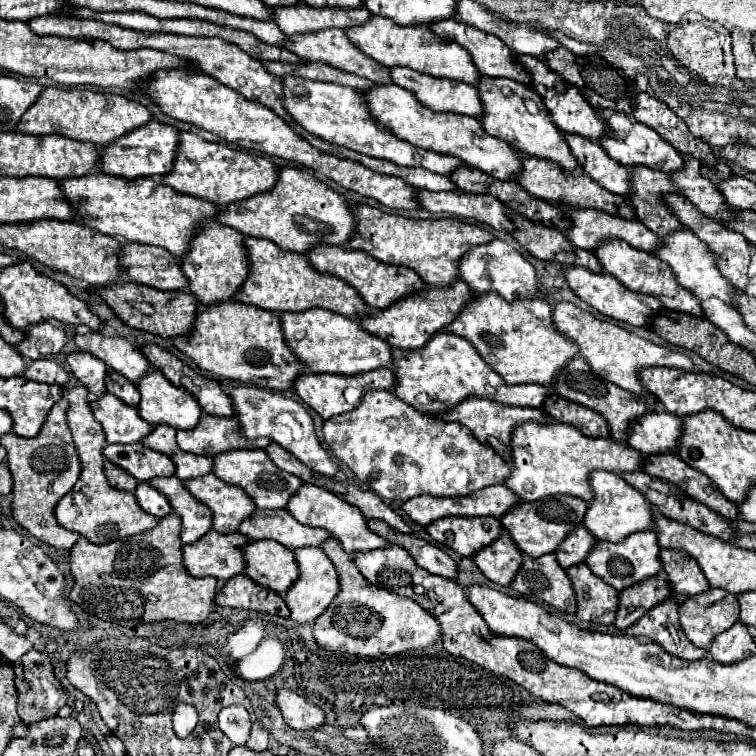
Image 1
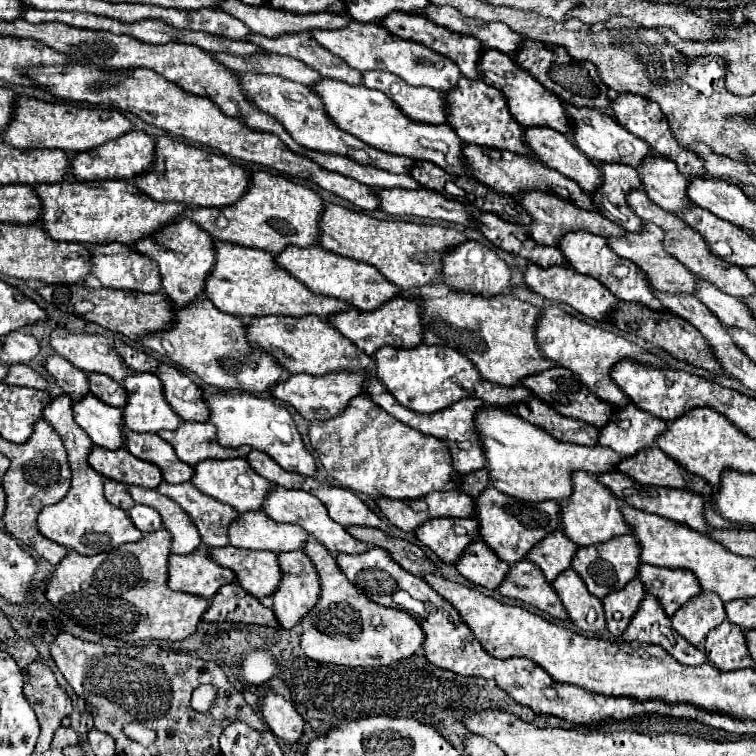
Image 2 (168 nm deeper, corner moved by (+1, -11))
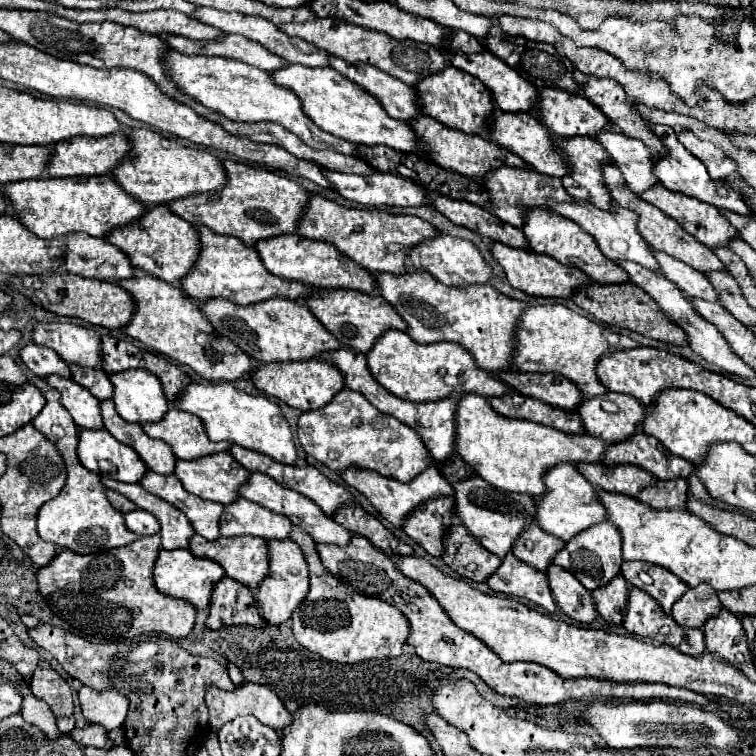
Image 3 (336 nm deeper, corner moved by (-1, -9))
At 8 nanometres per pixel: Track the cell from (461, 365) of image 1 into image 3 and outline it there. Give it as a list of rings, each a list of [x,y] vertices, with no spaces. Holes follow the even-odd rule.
[[[389,331],[373,349],[367,353],[367,365],[373,377],[393,395],[413,401],[413,403],[425,403],[425,401],[439,401],[449,395],[467,395],[475,393],[481,397],[503,397],[509,391],[509,385],[499,381],[499,377],[483,373],[481,367],[473,361],[471,353],[463,349],[457,343],[431,343],[431,345],[419,345],[415,343],[407,333],[403,331]]]

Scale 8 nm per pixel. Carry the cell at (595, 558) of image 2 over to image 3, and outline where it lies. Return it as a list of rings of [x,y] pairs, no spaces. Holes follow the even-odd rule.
[[[603,521],[601,525],[593,525],[593,529],[585,529],[585,533],[577,535],[573,541],[567,541],[565,549],[561,549],[561,553],[557,553],[557,557],[553,557],[553,563],[571,571],[585,589],[593,591],[597,587],[605,587],[613,577],[617,577],[621,573],[621,533],[619,529],[609,523]]]

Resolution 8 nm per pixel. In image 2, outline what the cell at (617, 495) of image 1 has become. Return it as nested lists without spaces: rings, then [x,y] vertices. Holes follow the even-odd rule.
[[[573,471],[573,493],[569,499],[561,501],[561,529],[577,545],[605,543],[611,537],[631,533],[631,527],[621,515],[617,497],[593,475],[583,471]]]

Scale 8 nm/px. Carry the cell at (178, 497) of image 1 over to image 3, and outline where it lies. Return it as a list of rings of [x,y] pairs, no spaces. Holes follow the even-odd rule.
[[[103,479],[103,485],[109,489],[115,489],[129,497],[137,507],[153,513],[159,523],[161,523],[161,547],[163,549],[189,549],[189,541],[195,535],[193,525],[185,517],[183,511],[177,511],[171,503],[163,501],[157,495],[151,495],[145,491],[141,485],[131,485],[131,483],[121,483],[121,481],[109,481]]]

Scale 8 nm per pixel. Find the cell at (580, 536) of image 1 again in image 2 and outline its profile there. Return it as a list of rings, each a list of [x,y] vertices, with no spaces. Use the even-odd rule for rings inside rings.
[[[553,531],[527,553],[527,559],[533,561],[551,583],[561,571],[569,569],[575,551],[577,545],[571,539],[567,539],[561,531]]]

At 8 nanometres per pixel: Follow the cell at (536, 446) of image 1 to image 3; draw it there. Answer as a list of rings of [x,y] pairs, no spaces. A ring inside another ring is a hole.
[[[461,395],[457,407],[457,453],[479,477],[497,489],[543,497],[545,473],[557,463],[601,463],[607,443],[593,435],[567,435],[547,425],[509,419],[497,413],[481,395]]]

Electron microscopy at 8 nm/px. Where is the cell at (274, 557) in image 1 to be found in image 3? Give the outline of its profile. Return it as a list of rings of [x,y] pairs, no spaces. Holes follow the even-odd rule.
[[[193,535],[191,537],[191,545],[189,545],[191,553],[197,555],[197,557],[203,557],[203,559],[211,559],[215,563],[219,563],[225,573],[243,583],[245,587],[249,589],[257,589],[259,583],[263,581],[263,577],[267,577],[269,573],[269,553],[267,553],[267,543],[259,537],[235,537],[235,539],[225,539],[225,537],[219,537],[215,541],[207,541],[203,539],[201,535]]]

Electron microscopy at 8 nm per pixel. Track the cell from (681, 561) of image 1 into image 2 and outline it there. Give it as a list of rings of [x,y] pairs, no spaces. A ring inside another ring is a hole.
[[[641,565],[639,579],[645,585],[645,591],[655,595],[671,617],[683,603],[687,603],[693,595],[701,591],[695,575],[691,571],[679,569],[663,569],[655,565]]]

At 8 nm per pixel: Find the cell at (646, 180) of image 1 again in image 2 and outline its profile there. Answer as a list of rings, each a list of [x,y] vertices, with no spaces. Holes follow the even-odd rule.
[[[603,163],[601,175],[603,183],[599,191],[591,195],[593,205],[597,205],[599,213],[603,213],[607,219],[611,219],[625,231],[639,231],[641,221],[637,215],[633,215],[631,207],[625,201],[627,191],[639,187],[637,171],[623,163],[607,163],[607,165]]]

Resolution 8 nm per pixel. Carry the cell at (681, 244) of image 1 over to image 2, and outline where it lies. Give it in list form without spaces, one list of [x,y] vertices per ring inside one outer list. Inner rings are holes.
[[[643,221],[641,231],[637,231],[637,233],[625,231],[625,235],[615,237],[615,239],[607,237],[607,243],[615,255],[629,259],[631,263],[637,265],[645,273],[645,277],[653,289],[665,291],[665,293],[693,293],[695,291],[695,275],[687,267],[679,265],[679,261],[675,257],[671,257],[669,253],[663,251],[663,231],[655,223]]]

